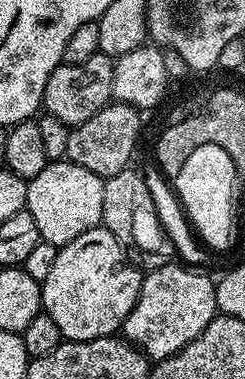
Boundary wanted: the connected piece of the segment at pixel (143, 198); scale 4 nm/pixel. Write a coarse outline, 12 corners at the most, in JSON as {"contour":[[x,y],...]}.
{"contour":[[105,180],[101,224],[133,267],[174,263],[148,182]]}

